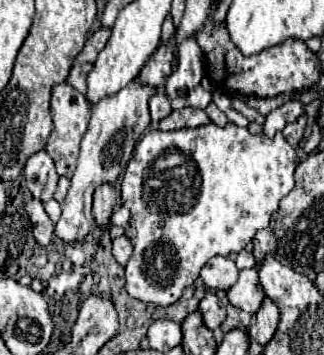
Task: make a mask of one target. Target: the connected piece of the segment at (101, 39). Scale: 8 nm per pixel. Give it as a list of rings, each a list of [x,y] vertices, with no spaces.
[[[99,28],[97,32],[93,32],[91,34],[91,38],[85,42],[85,46],[83,46],[83,50],[77,54],[77,62],[93,62],[95,58],[97,58],[97,54],[101,52],[101,48],[107,44],[107,40],[109,40],[109,28]]]

